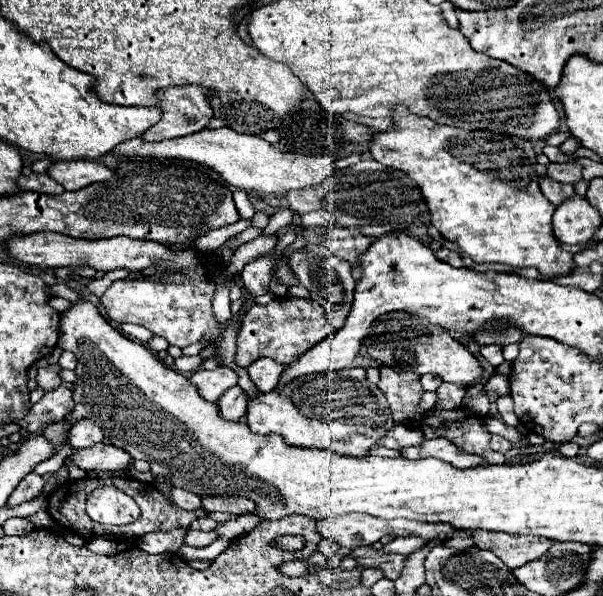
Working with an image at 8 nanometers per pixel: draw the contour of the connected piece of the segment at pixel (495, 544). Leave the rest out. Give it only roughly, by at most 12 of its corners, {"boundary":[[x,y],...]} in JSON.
{"boundary":[[473,531],[477,547],[509,569],[541,557],[553,543],[537,535]]}

